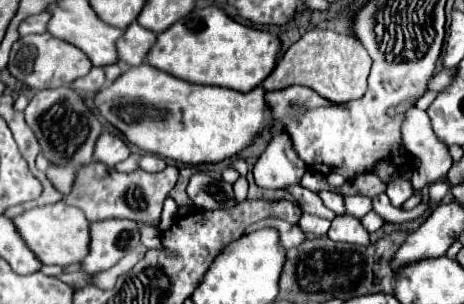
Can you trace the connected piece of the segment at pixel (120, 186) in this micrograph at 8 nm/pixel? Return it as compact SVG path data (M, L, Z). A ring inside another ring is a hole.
M89 163L89 167L81 167L77 171L77 179L65 203L81 209L89 221L105 221L105 219L131 219L143 221L147 225L159 225L163 201L169 191L175 187L179 179L179 169L175 165L167 165L159 173L147 173L143 169L135 169L131 173L117 173L111 167L101 163Z

